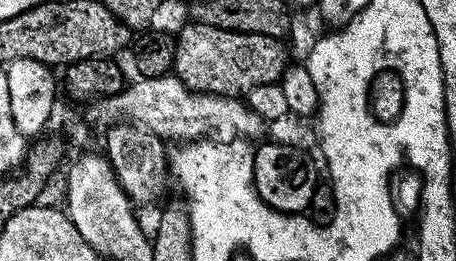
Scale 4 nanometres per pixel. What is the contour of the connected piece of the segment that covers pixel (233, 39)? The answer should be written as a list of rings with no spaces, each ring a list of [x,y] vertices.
[[[190,22],[190,25],[182,33],[177,33],[176,54],[174,55],[172,72],[181,80],[185,88],[191,88],[193,92],[207,92],[213,96],[242,98],[256,86],[268,86],[281,81],[288,63],[284,45],[285,43],[282,40],[264,34],[220,30],[216,26]]]

